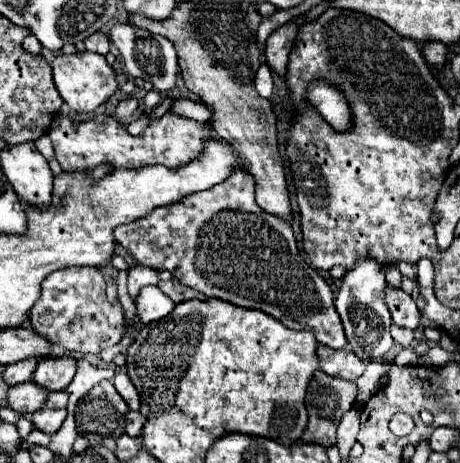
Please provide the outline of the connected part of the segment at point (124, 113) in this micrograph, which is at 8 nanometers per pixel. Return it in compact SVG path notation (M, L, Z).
M136 98L120 100L120 102L118 102L118 106L116 106L114 116L116 116L120 122L128 122L128 120L132 120L132 116L134 116L136 108L138 108L138 100L136 100Z

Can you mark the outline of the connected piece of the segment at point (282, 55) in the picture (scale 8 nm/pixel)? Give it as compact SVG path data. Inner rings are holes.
M284 24L278 30L274 30L266 42L266 64L278 76L286 74L288 54L292 50L296 30L298 30L298 24Z

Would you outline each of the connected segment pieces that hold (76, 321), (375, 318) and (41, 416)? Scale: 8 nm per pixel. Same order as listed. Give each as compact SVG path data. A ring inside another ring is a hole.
M70 266L52 272L44 282L42 282L42 296L34 304L30 312L30 322L32 328L44 336L48 342L60 344L66 350L72 352L82 352L82 354L98 354L104 348L120 344L120 340L126 334L126 318L124 318L124 308L120 302L108 302L106 298L106 280L98 268L92 266Z
M356 260L354 268L346 270L338 296L336 296L336 310L342 318L346 338L348 338L348 350L352 350L360 358L374 358L384 356L394 340L390 336L392 316L384 304L384 290L386 290L386 270L382 264L376 264L376 260Z
M40 408L34 414L30 414L34 426L48 434L54 434L62 426L64 418L66 418L66 410L50 410L50 408Z

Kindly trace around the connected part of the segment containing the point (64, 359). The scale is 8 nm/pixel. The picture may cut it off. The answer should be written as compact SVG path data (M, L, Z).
M54 356L52 360L40 360L34 370L34 382L50 392L64 390L76 374L76 360L70 356Z

